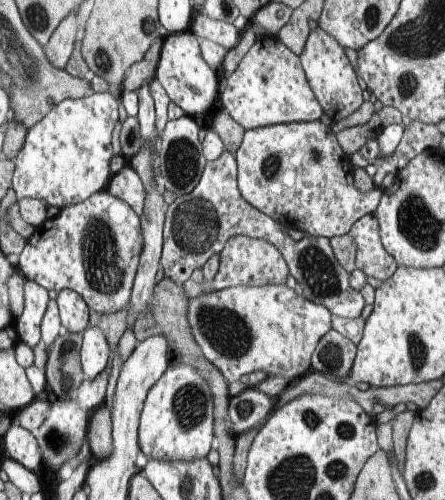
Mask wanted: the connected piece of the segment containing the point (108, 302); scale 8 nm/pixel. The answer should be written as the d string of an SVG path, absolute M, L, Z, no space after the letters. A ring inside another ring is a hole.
M100 191L82 202L64 207L51 219L46 219L27 239L24 250L19 254L17 267L26 280L34 281L46 288L60 292L74 290L87 301L88 308L96 314L112 314L130 306L131 291L134 290L136 272L139 270L143 252L143 230L140 230L138 213L127 201Z

